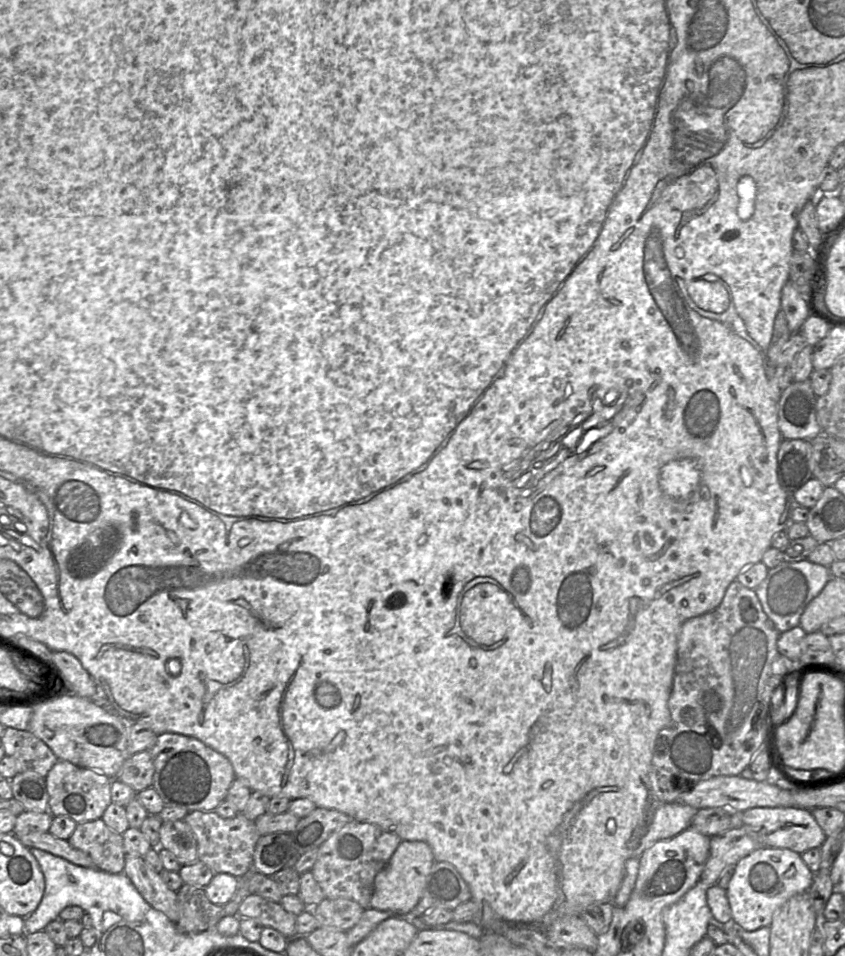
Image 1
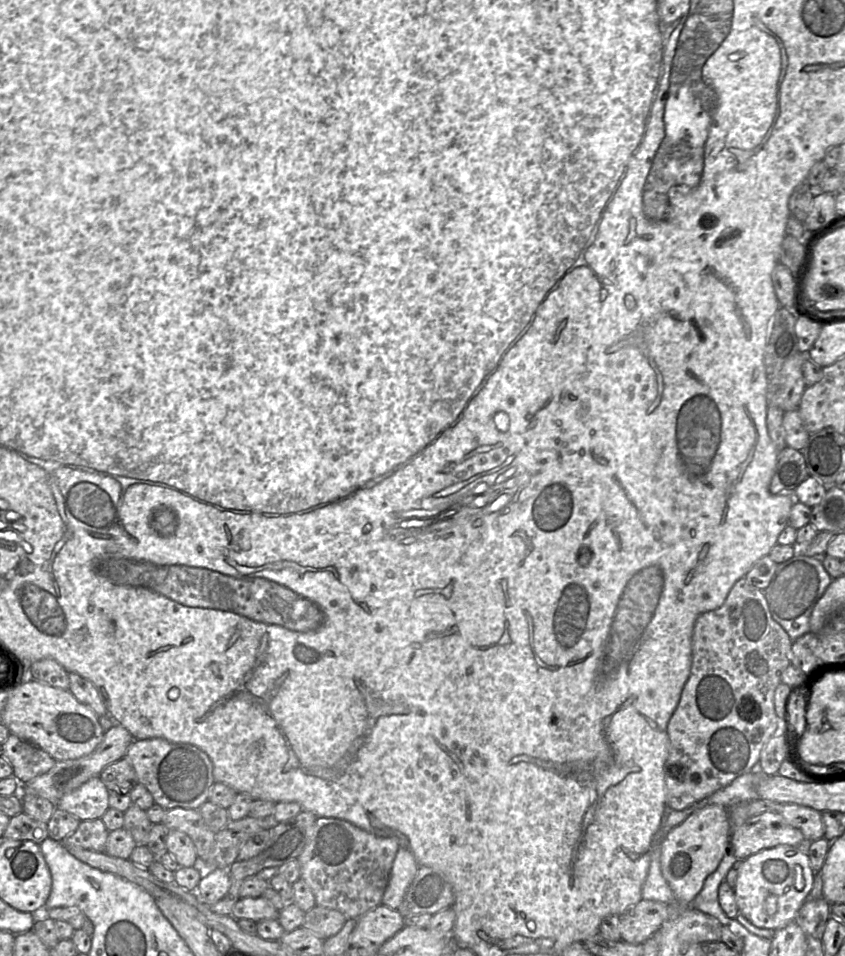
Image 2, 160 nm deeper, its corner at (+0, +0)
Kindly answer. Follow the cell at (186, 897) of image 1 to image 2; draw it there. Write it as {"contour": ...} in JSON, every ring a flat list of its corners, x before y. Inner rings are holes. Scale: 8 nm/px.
{"contour":[[301,811,295,817,279,822,268,829,270,838,263,851,253,858,244,861,235,861,228,868,230,877,230,888,228,893,218,902,208,905,210,910,221,915,232,915,232,909,240,898,240,887,243,881,266,868,278,868,284,863,296,859,303,851,310,838,317,816,309,811]]}

